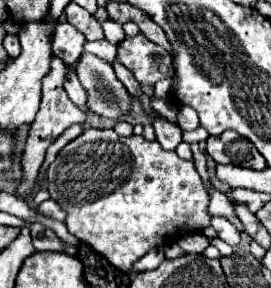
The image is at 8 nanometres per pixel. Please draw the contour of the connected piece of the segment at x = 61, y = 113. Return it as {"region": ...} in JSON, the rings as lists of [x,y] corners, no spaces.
{"region":[[[52,58],[52,70],[44,76],[44,82],[42,82],[42,104],[40,104],[40,110],[32,122],[32,128],[30,128],[30,136],[26,140],[26,148],[24,148],[24,156],[22,156],[22,170],[24,170],[24,178],[16,190],[16,196],[24,198],[32,186],[36,184],[36,176],[38,176],[38,168],[42,166],[44,162],[44,154],[48,150],[48,146],[72,124],[76,122],[84,122],[86,120],[86,114],[76,106],[72,104],[72,100],[68,98],[68,94],[64,94],[64,88],[62,88],[62,82],[64,82],[64,74],[66,74],[66,64],[60,62],[60,58]]]}

